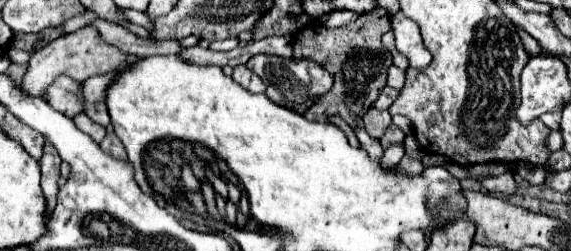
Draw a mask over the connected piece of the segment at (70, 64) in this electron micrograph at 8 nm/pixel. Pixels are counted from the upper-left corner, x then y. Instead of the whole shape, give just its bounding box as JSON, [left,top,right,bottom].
[22,25,128,95]

